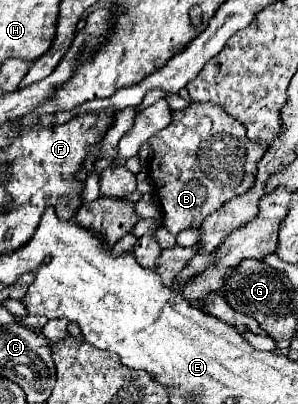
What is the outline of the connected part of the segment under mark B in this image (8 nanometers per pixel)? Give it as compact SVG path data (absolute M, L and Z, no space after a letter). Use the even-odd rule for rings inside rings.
M191 103L187 109L173 111L172 122L153 135L149 143L155 151L151 161L151 181L163 207L163 227L175 235L183 229L199 227L203 219L217 211L225 201L249 191L255 183L257 163L267 151L263 143L249 141L245 135L245 127L213 103Z

